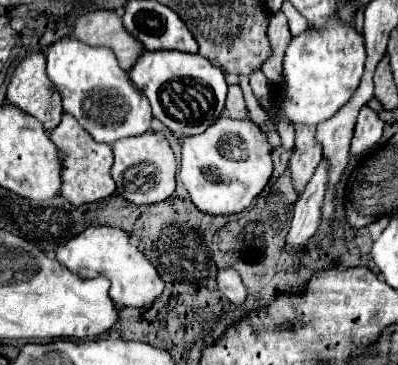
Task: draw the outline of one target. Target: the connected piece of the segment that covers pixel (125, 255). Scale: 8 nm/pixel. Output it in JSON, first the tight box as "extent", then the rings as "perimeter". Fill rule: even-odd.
{"extent":[56,226,164,308],"perimeter":[[[92,226],[84,230],[80,236],[68,240],[64,246],[58,246],[56,258],[68,270],[84,278],[106,276],[112,282],[110,296],[118,308],[150,306],[164,290],[164,280],[160,278],[158,270],[150,264],[150,260],[136,246],[130,244],[130,234],[120,228]]]}

